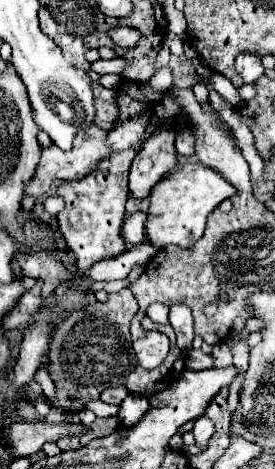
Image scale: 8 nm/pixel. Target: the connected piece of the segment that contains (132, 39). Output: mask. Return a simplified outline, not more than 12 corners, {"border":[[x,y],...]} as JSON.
{"border":[[127,26],[111,28],[109,36],[119,46],[135,46],[139,32]]}

